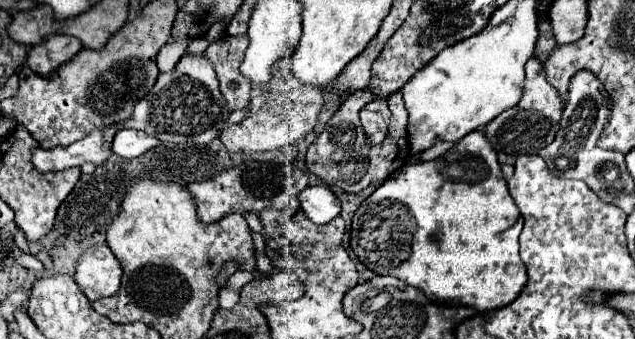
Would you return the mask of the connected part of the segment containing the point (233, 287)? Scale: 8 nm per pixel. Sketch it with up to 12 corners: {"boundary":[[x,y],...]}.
{"boundary":[[237,271],[219,291],[219,307],[231,309],[244,285],[260,271]]}

